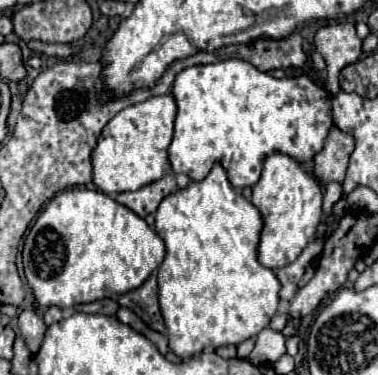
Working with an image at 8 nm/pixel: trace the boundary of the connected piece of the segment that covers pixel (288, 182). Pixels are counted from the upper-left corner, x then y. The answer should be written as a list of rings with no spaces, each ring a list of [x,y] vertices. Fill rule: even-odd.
[[[271,153],[263,163],[263,173],[253,187],[251,203],[263,215],[263,231],[259,241],[259,263],[269,269],[281,269],[301,255],[307,243],[315,237],[321,223],[323,191],[313,175],[299,167],[293,157],[283,153]]]

